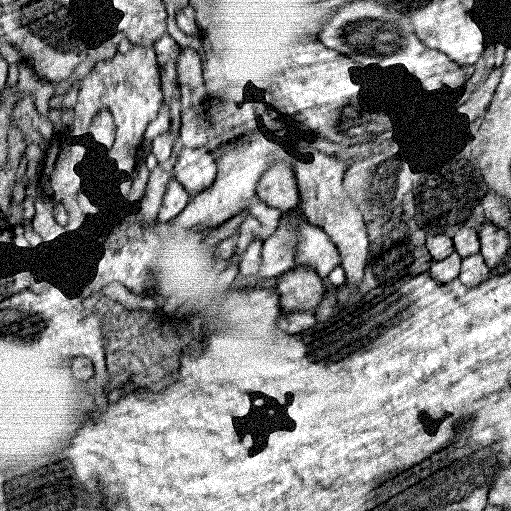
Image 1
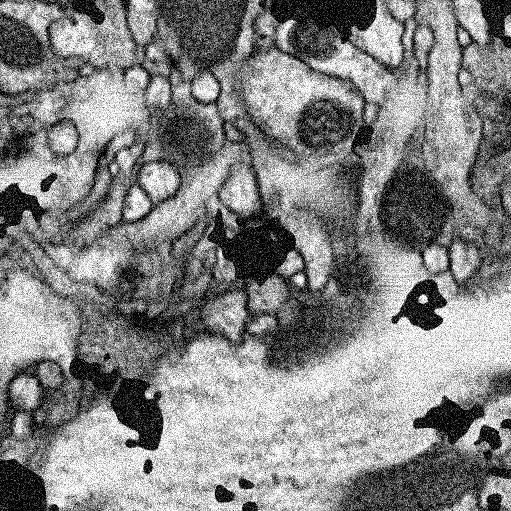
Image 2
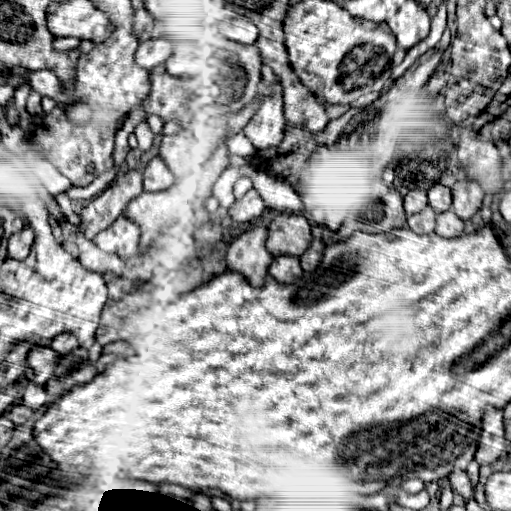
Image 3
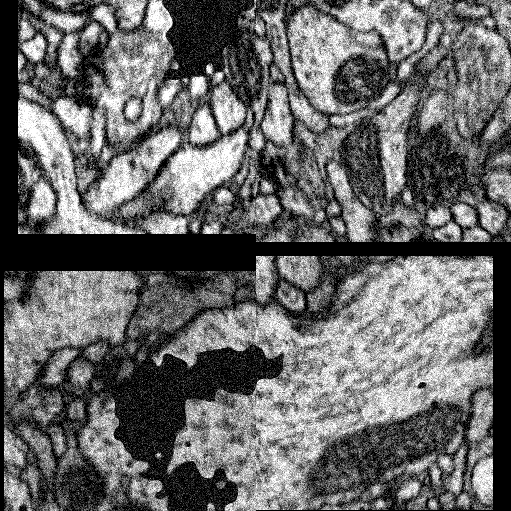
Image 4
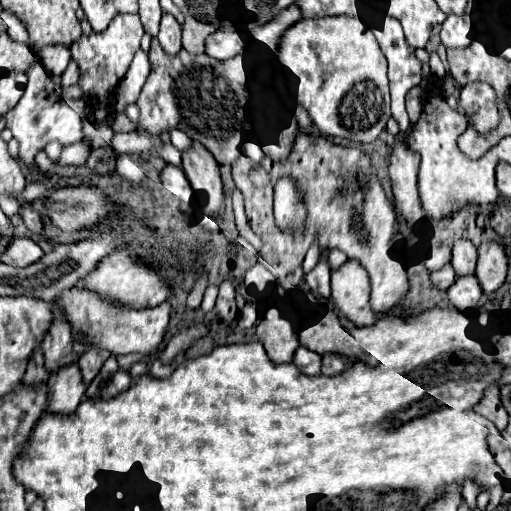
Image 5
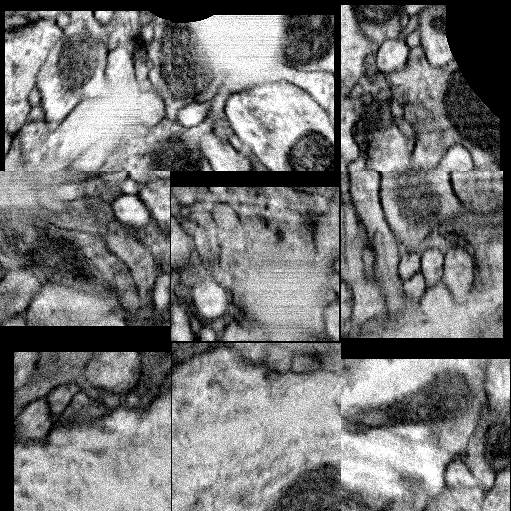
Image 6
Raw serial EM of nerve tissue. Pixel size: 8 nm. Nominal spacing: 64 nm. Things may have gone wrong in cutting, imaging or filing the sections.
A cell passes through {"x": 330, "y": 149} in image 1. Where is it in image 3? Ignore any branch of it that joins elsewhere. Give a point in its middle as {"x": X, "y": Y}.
{"x": 153, "y": 212}

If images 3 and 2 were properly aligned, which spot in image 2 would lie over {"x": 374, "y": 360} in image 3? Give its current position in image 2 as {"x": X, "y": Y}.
{"x": 361, "y": 411}

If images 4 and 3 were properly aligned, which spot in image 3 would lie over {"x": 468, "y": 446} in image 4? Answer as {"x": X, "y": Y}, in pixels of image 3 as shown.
{"x": 475, "y": 460}

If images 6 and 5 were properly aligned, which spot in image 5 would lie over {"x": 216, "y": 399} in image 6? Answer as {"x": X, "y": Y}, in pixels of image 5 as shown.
{"x": 246, "y": 387}

